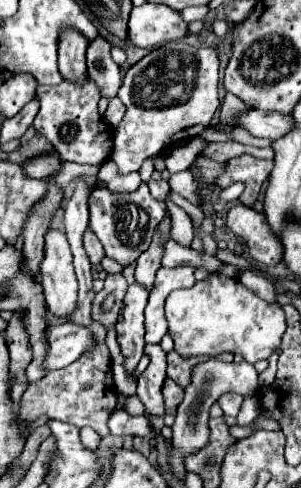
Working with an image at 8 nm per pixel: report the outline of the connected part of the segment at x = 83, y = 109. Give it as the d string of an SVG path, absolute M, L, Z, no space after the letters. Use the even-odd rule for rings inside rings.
M63 80L59 86L51 88L37 88L37 96L41 100L41 108L33 120L33 128L43 134L53 148L59 152L59 156L67 162L79 162L79 164L103 164L113 150L113 128L105 124L99 116L97 104L99 104L99 90L97 86L87 80L87 84L77 86L67 80ZM63 126L73 126L75 136L63 136Z

